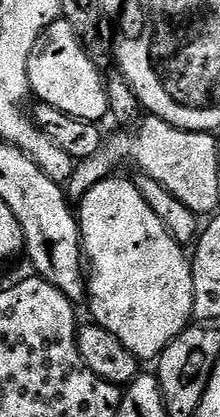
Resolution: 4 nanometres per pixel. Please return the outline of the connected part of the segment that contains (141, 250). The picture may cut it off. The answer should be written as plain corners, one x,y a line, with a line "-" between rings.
113,176
102,180
98,184
94,184
94,188
90,188
90,192
86,192
86,196
78,204
78,221
80,224
80,239
84,241
84,252
86,255
87,265
90,267
90,277
86,282
86,302
92,305
92,314
95,325
106,328
106,332
114,332
114,336
118,336
118,340
122,340
122,344
126,344
126,348
130,348
130,352
134,352
134,356
141,360
159,359
160,353
166,349
171,342
179,336
183,330
187,330
193,321
192,305
194,304
194,280
192,279
192,264
189,255
184,255
185,247
181,243
176,242
170,236
170,232
162,224
162,220
158,220
158,216
154,216
154,212
150,212
150,204
146,204
144,197
138,192
135,181
128,182
121,176

